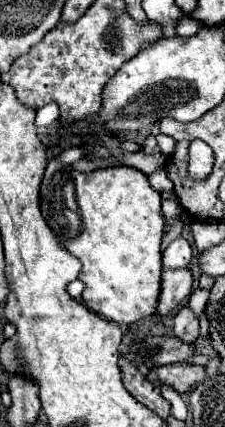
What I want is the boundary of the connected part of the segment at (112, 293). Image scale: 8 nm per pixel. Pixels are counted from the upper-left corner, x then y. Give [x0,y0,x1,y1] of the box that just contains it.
[40,161,166,325]

